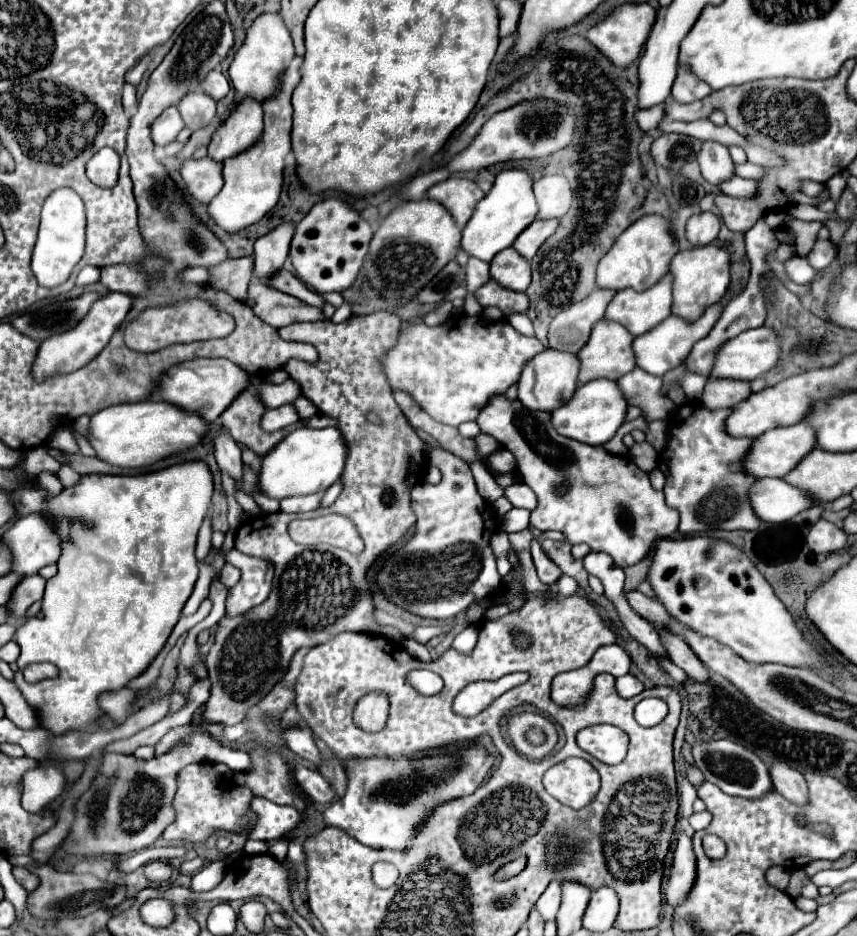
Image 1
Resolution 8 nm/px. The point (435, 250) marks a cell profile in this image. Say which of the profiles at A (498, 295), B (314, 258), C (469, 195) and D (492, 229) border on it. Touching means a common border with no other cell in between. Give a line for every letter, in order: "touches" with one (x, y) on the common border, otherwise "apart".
A: apart
B: touches (367, 251)
C: touches (446, 210)
D: touches (460, 239)

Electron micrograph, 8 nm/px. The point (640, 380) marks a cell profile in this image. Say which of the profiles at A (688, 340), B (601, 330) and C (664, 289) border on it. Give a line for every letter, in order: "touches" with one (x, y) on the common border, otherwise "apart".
A: touches (649, 372)
B: touches (626, 373)
C: apart

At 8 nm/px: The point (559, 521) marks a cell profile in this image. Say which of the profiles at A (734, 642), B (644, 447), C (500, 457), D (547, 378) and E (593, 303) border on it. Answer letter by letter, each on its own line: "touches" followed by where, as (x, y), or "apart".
A: touches (661, 538)
B: touches (637, 465)
C: touches (513, 455)
D: touches (531, 408)
E: apart

